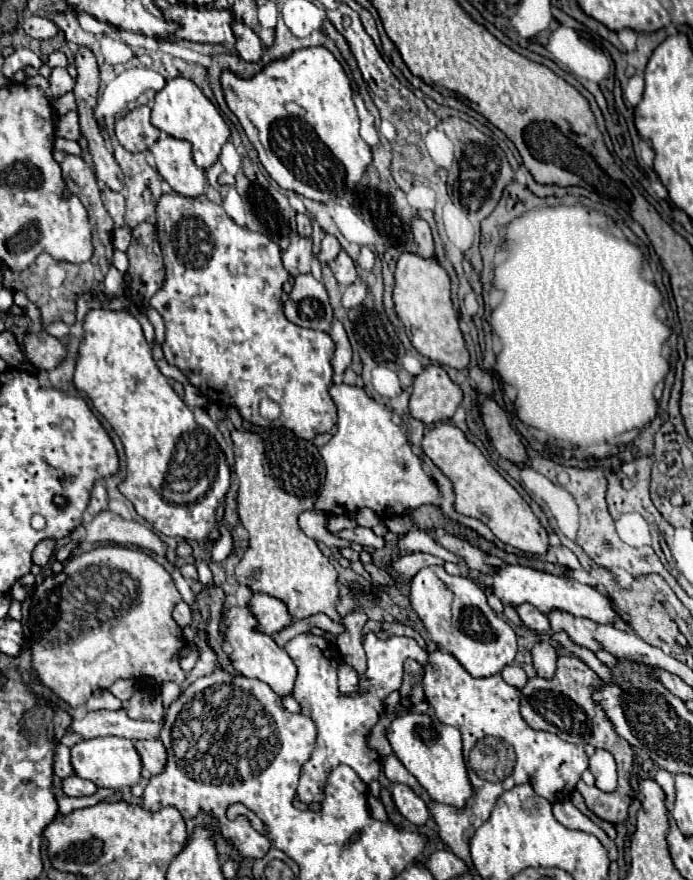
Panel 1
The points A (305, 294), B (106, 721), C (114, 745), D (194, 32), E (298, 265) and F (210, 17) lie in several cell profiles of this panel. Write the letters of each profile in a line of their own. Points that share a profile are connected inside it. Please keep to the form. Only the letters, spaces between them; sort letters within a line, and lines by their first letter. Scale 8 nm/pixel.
A
B
C
D F
E

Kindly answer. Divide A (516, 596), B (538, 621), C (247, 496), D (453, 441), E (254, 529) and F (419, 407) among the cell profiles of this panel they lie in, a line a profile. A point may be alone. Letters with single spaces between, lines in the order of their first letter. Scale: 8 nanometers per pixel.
A
B
C E
D
F

